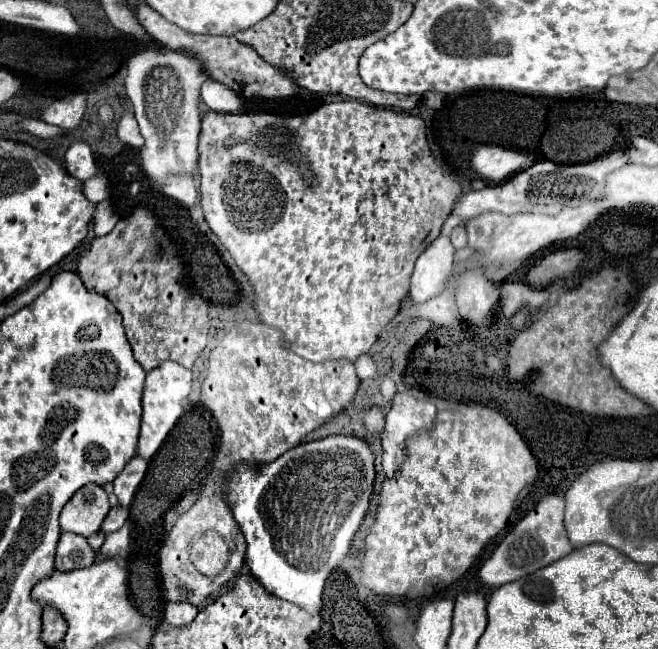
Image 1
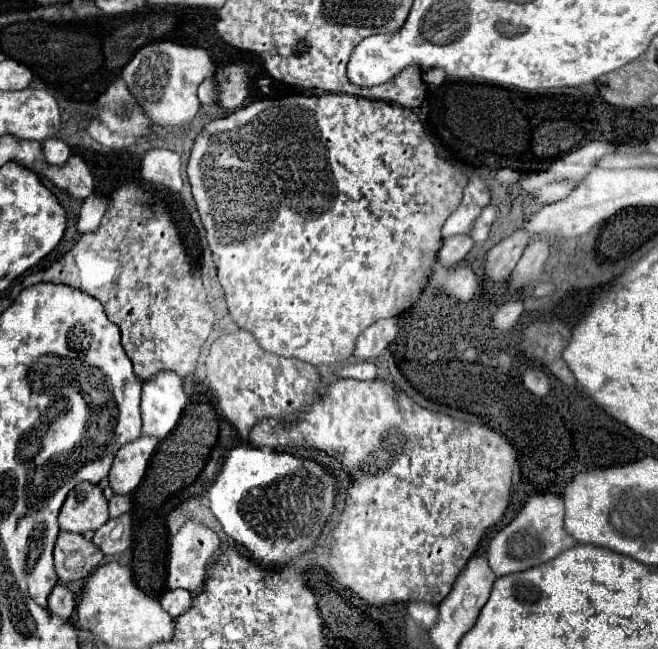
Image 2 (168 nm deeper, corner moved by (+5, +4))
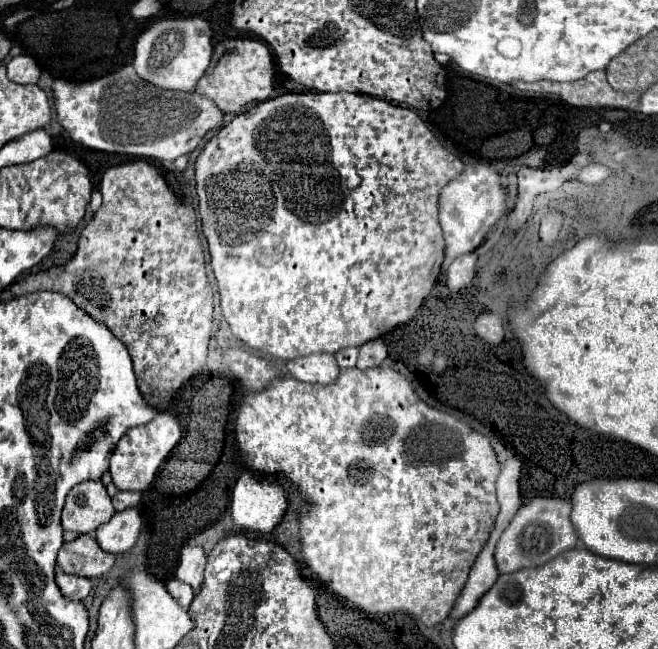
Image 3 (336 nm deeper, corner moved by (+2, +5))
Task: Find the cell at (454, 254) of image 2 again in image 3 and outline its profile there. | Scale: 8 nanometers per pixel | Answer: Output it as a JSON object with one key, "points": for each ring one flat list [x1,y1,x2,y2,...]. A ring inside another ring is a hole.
{"points":[[476,252,464,254,458,260,454,260,446,272,444,296,450,296,450,294,464,290,474,280,474,268,476,268]]}

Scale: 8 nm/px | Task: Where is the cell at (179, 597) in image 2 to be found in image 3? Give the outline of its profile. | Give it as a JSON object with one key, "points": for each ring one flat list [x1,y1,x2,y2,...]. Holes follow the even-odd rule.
{"points":[[168,578,166,580,166,588,168,588,168,592,178,600,178,604,182,604,184,608,192,602,192,598,194,598,194,590,188,586,188,584,184,584,184,582,180,582,180,580,176,580,176,578]]}

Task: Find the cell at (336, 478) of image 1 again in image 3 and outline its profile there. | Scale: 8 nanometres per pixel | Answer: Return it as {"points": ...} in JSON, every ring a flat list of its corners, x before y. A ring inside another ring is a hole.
{"points":[[248,470,242,472,232,492,232,520,244,530,272,532,282,520,286,506,286,494,276,478,262,480]]}

